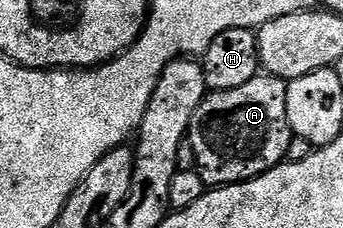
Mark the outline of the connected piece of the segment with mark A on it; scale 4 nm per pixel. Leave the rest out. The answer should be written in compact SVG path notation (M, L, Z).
M260 73L240 89L210 91L190 122L188 141L196 153L196 170L207 188L245 183L271 171L288 153L292 132L288 125L287 80Z

